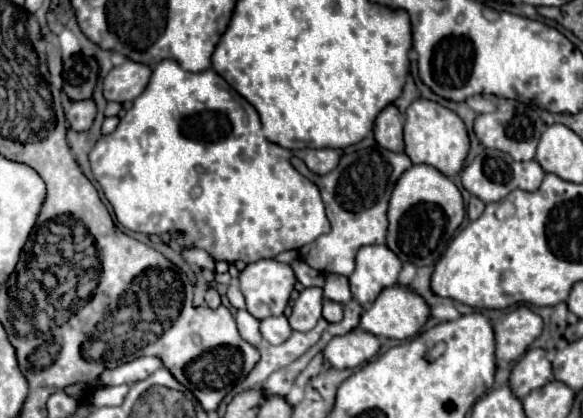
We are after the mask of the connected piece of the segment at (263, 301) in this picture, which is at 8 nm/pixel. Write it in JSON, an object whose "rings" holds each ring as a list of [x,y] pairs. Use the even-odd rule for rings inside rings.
{"rings":[[[276,259],[250,263],[240,273],[240,291],[246,297],[246,311],[258,319],[282,315],[296,281],[288,263]]]}

